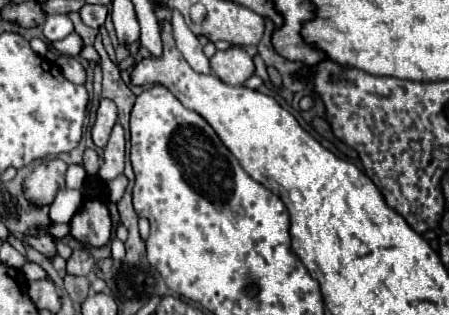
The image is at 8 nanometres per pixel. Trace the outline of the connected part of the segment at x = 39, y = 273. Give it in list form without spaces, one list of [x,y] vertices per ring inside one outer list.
[[[25,263],[23,265],[23,269],[21,269],[23,273],[25,273],[25,277],[27,277],[27,281],[39,281],[39,279],[47,279],[47,273],[45,273],[45,269],[41,267],[41,265],[37,265],[37,263]]]

